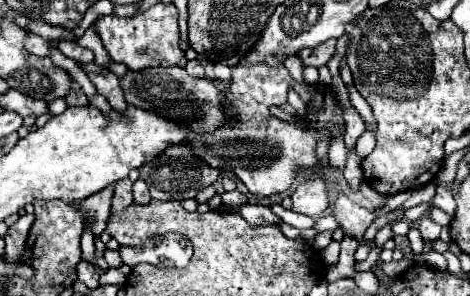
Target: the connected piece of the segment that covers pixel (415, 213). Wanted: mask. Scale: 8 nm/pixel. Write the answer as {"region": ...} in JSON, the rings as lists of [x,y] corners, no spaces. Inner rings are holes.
{"region":[[[423,203],[423,205],[417,205],[415,207],[411,207],[411,209],[407,209],[404,217],[409,219],[409,222],[416,222],[421,219],[429,209],[431,209],[431,205],[429,205],[429,203]]]}

